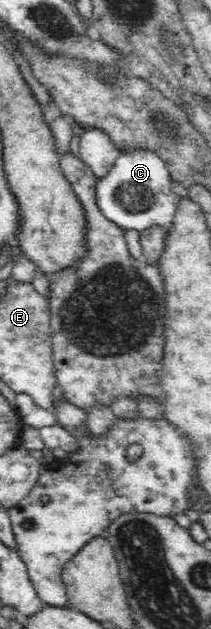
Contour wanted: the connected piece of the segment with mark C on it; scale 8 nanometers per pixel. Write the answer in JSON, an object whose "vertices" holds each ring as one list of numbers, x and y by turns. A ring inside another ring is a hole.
{"vertices":[[134,148,120,149,110,172,104,176,94,176,94,179,98,209,120,228,138,231,155,225,164,231,172,228,177,196,172,194,169,171,157,152]]}

